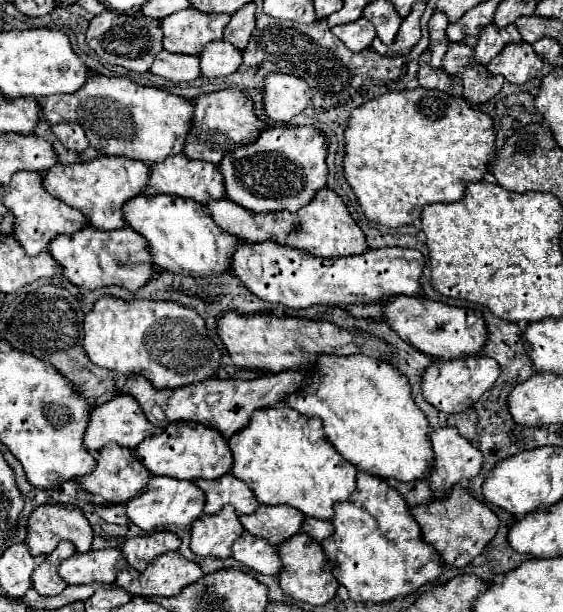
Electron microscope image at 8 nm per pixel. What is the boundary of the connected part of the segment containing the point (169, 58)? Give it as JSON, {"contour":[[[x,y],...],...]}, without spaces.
{"contour":[[[161,51],[151,67],[151,73],[169,81],[193,81],[201,75],[199,59],[195,55],[179,55]]]}

